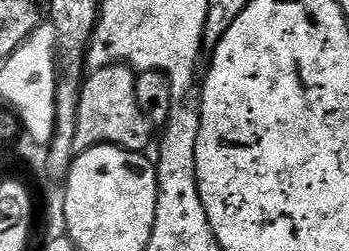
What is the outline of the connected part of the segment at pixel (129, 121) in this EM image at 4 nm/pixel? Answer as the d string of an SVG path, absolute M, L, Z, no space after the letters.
M128 65L102 66L84 79L79 96L79 116L75 120L75 151L96 146L118 146L124 150L148 151L154 127L139 112L135 102L137 74Z

